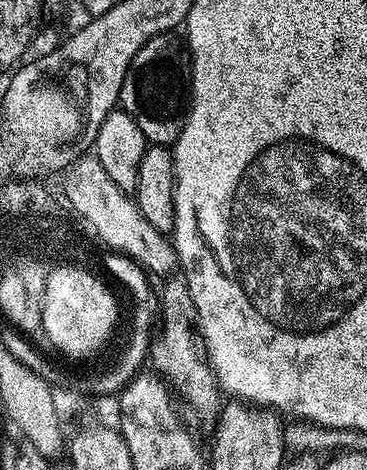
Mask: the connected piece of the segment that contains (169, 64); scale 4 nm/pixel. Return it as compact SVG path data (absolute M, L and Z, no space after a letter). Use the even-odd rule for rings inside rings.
M161 34L145 42L128 63L128 72L120 89L118 106L137 121L137 129L141 129L151 145L174 144L183 131L185 96L189 91L189 79L184 68L188 66L189 59L177 35ZM179 67L183 67L183 71Z

